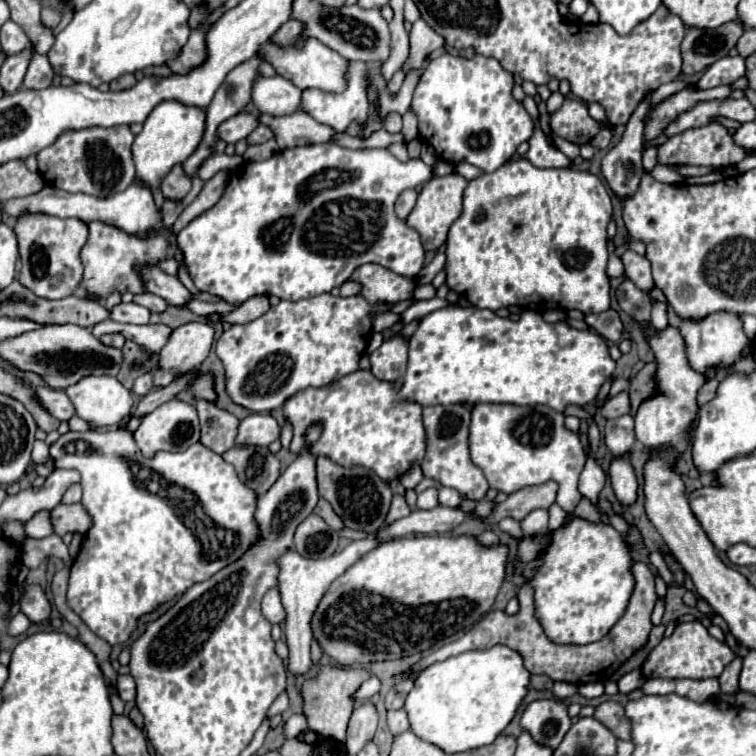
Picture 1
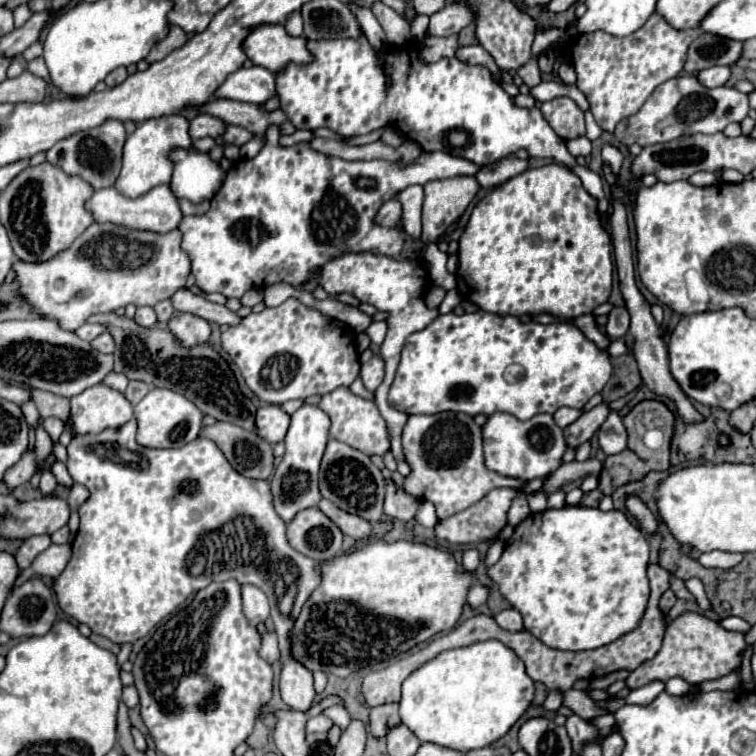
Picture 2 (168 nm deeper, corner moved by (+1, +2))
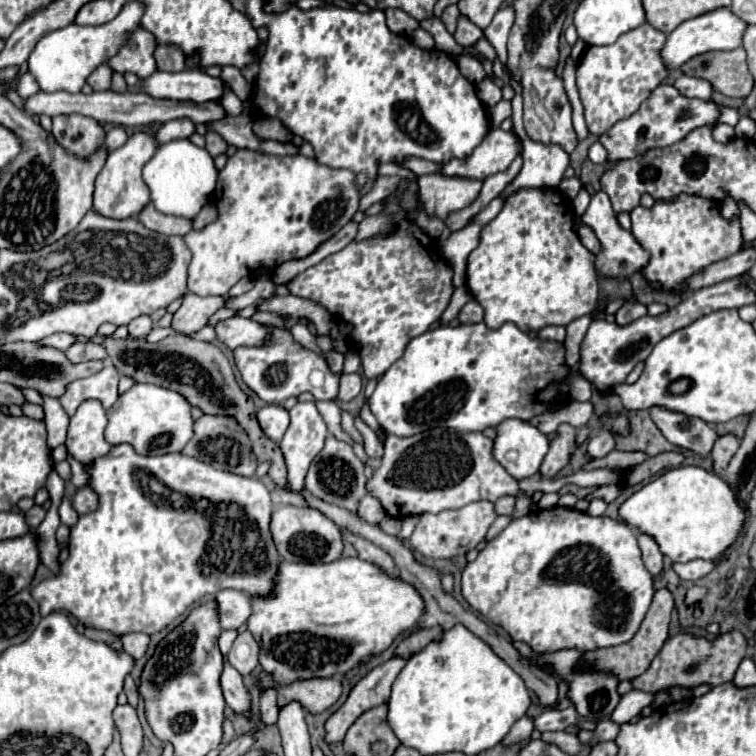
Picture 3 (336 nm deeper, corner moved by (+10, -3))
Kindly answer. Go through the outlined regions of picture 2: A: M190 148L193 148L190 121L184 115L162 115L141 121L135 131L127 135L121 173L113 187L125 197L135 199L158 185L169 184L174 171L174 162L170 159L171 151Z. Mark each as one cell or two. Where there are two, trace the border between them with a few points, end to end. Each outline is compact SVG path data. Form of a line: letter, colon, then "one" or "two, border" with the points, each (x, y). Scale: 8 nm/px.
A: one

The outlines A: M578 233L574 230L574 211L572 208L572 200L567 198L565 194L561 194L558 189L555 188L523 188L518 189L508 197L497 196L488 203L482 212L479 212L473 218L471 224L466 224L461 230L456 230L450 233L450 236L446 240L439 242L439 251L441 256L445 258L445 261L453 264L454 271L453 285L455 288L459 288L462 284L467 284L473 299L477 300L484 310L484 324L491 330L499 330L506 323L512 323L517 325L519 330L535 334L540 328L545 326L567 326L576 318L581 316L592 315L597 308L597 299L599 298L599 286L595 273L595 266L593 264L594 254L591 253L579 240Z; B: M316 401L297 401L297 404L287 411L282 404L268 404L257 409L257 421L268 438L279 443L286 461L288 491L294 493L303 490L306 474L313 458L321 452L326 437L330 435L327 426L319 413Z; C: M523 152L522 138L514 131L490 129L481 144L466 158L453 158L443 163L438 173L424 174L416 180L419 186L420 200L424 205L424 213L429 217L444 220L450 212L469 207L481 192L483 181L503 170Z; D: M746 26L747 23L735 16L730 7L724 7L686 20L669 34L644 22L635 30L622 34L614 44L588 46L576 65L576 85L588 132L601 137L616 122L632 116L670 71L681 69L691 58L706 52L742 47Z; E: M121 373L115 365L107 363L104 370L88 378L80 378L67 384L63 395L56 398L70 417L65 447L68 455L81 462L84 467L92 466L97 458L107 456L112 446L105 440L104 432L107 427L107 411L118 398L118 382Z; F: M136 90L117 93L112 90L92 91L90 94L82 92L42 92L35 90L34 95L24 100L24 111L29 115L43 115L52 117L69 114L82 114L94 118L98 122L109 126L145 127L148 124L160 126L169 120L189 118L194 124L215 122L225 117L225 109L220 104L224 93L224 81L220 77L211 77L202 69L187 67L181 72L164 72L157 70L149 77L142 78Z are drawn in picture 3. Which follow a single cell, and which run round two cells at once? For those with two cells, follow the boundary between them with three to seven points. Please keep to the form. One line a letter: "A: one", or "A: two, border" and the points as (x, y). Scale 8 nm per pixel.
A: two, border (508, 197), (498, 214), (482, 229), (477, 245), (466, 257), (466, 282)
B: two, border (289, 411), (289, 425), (279, 442)
C: two, border (439, 172), (446, 175), (473, 177), (482, 181)
D: two, border (666, 34), (659, 55), (661, 63), (669, 71)
E: two, border (106, 411), (95, 398), (91, 398), (83, 401), (70, 417)
F: two, border (138, 89), (155, 98), (169, 100), (189, 99), (198, 102), (207, 100), (219, 101)

